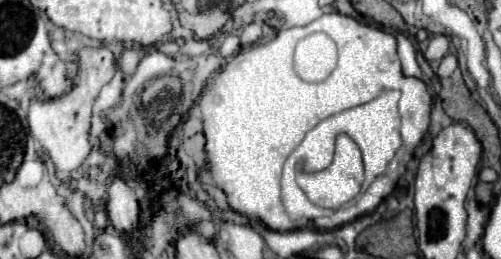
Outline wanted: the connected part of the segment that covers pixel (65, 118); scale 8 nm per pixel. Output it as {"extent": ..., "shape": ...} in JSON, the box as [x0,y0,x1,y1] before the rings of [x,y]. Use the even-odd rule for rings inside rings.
{"extent":[28,48,116,192],"shape":[[[82,48],[76,72],[76,88],[72,88],[68,96],[60,96],[60,100],[40,100],[36,96],[30,102],[28,110],[30,132],[38,140],[42,150],[50,156],[56,168],[56,176],[72,192],[76,192],[76,178],[72,178],[72,172],[80,168],[88,158],[88,154],[92,152],[92,144],[88,140],[92,102],[98,96],[100,88],[112,80],[114,72],[116,72],[116,60],[108,48]]]}

